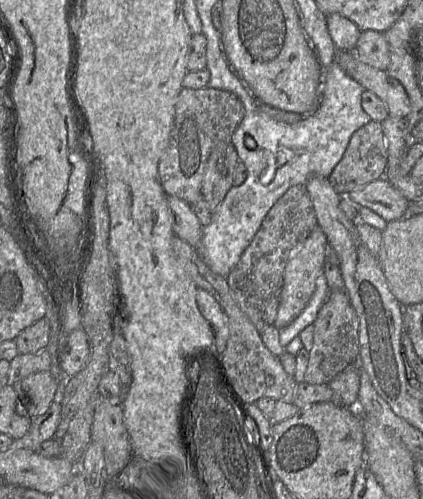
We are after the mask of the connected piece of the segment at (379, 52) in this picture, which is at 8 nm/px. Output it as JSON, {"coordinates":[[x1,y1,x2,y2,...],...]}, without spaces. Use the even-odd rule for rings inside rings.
{"coordinates":[[361,31,355,51,362,62,377,69,387,70,390,64,390,48,384,32]]}

